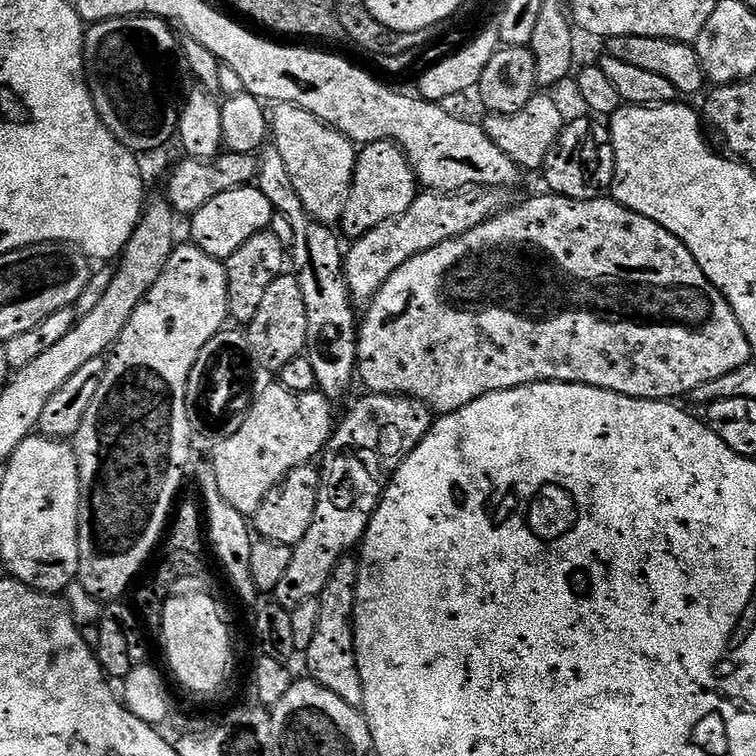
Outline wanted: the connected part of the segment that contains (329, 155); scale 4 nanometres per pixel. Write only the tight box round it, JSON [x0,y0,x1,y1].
[270,104,357,225]

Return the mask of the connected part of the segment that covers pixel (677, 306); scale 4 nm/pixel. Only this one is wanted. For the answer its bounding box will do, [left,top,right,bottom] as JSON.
[356,194,754,414]

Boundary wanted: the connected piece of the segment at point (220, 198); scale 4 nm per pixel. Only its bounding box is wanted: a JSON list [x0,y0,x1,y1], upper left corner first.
[190,185,276,261]

